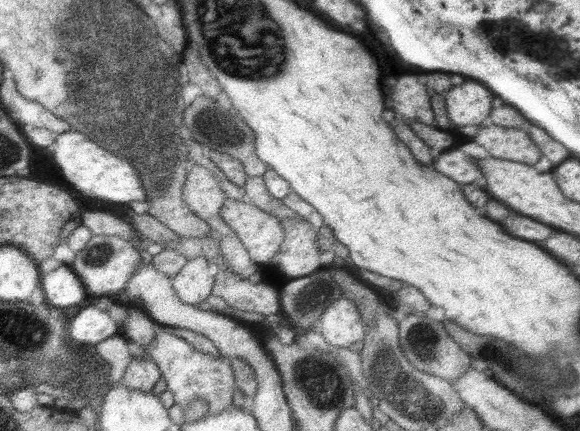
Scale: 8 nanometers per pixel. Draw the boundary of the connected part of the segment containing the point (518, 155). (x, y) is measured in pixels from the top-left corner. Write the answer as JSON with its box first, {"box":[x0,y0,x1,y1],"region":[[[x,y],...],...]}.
{"box":[473,127,541,165],"region":[[[483,127],[473,139],[475,145],[483,147],[493,159],[515,161],[523,165],[535,165],[541,159],[539,147],[531,141],[523,129],[509,127]]]}

